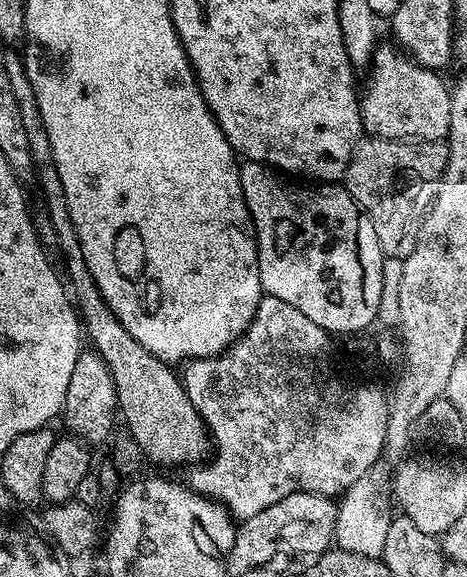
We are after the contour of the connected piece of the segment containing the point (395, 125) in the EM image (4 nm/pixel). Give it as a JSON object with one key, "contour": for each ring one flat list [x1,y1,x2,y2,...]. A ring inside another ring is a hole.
{"contour":[[383,43,375,50,367,75,367,86,364,89,362,86,359,103,364,134,390,141,443,141,446,138,451,90,436,70,418,65,394,44]]}

